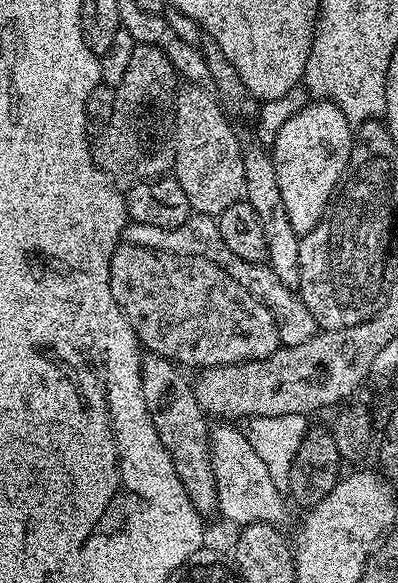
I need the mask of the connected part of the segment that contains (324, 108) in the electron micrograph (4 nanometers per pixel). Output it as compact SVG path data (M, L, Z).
M312 101L286 121L286 125L274 133L273 139L276 140L270 146L270 154L278 173L278 189L282 189L282 205L286 205L290 225L303 237L316 228L344 176L352 156L354 127L338 105Z

